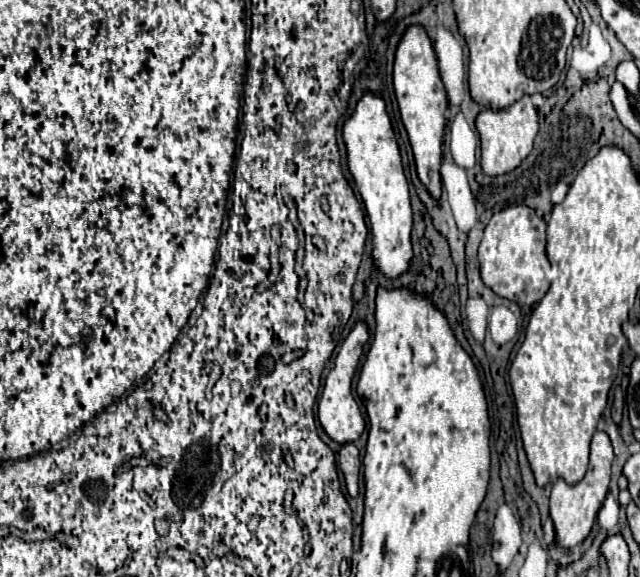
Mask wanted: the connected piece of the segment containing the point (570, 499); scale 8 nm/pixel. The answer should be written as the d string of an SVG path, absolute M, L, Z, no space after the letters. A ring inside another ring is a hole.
M597 431L593 435L591 441L591 461L589 461L589 469L585 473L585 477L577 483L577 485L567 485L563 479L557 479L553 483L553 491L551 491L551 521L555 527L555 535L557 535L557 543L563 549L573 549L575 545L583 543L589 533L591 527L595 523L595 517L605 501L607 489L609 489L609 477L611 477L611 461L613 461L613 449L609 443L607 433Z

